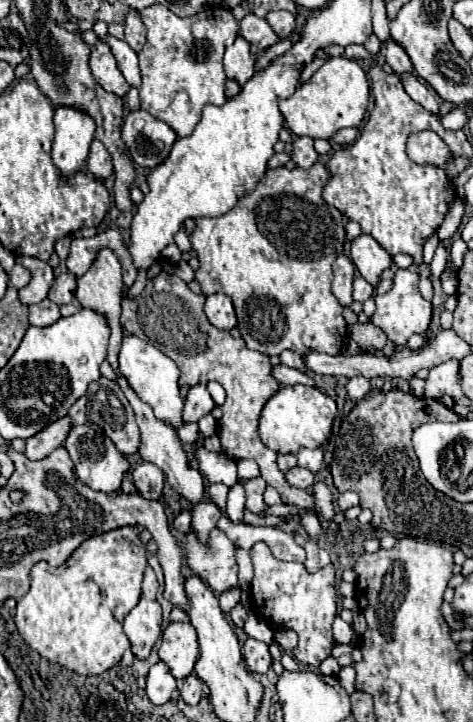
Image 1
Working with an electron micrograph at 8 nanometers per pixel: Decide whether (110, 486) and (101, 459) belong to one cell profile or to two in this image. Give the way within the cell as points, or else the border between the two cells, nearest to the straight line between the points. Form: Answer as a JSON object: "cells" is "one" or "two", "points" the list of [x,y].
{"cells":"one","points":[[100,473]]}

